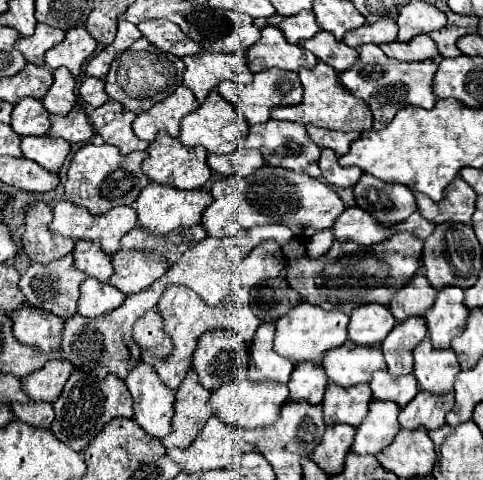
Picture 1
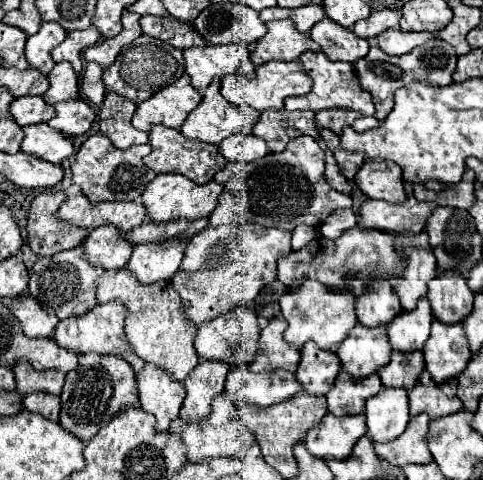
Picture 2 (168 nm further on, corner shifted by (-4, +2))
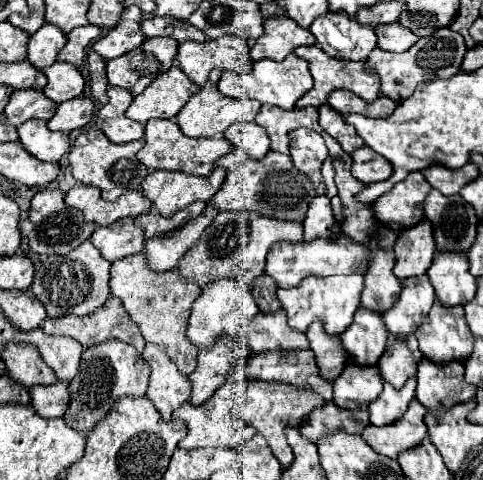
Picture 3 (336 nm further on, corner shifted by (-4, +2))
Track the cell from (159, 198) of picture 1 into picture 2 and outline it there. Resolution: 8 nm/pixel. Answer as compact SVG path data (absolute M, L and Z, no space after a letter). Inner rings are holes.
M157 174L143 190L143 204L147 208L147 214L153 222L169 222L177 218L203 218L209 216L213 206L217 204L217 196L223 192L223 186L215 180L207 184L195 184L189 178L183 178L181 174Z

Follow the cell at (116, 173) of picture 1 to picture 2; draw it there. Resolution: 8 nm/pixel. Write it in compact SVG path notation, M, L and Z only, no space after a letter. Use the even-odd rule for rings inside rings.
M93 134L93 136L89 136L81 144L81 148L77 152L77 160L71 166L73 182L77 186L81 186L81 192L91 202L99 202L99 200L119 200L121 196L123 196L123 200L139 202L145 186L155 178L155 172L151 168L147 168L143 164L143 160L141 160L149 152L151 152L151 146L149 144L135 144L135 146L129 146L127 150L119 150L119 148L115 148L109 142L107 136Z

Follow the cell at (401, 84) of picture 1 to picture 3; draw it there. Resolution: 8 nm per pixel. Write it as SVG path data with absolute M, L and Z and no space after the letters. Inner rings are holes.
M439 28L429 38L419 38L403 54L393 54L393 52L385 52L385 50L377 48L375 52L371 52L371 56L365 60L365 64L369 66L371 72L375 72L379 76L379 80L381 80L381 94L385 98L391 98L393 102L399 104L407 96L413 94L413 90L417 88L419 82L455 76L459 72L459 66L463 62L465 52L467 52L467 48L465 48L463 36L459 36L457 32L453 32L449 28Z

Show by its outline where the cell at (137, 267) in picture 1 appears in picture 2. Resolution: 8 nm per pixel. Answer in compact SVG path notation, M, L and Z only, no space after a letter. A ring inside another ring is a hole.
M167 240L137 244L127 268L139 278L139 282L153 284L157 280L169 280L179 270L189 240Z

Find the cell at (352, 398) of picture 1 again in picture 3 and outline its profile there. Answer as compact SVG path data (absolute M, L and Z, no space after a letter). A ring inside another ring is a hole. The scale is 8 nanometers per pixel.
M347 364L343 374L339 374L335 380L333 390L333 402L339 408L365 410L367 404L381 394L383 382L377 368L359 368Z

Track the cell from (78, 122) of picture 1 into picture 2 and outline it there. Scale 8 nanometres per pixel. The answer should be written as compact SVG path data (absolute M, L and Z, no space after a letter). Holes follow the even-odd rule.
M67 100L55 104L57 116L51 118L47 124L67 136L83 134L91 128L95 120L95 112L89 108L85 100Z

